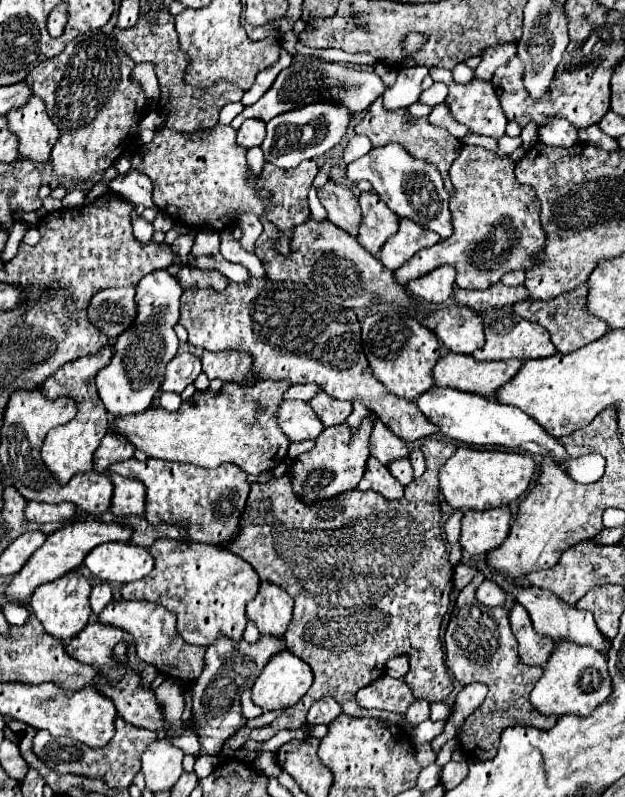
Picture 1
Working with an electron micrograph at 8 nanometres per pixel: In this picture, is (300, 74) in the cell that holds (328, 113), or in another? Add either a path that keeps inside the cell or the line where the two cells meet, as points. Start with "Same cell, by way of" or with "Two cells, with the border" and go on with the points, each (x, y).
Two cells, with the border (280, 114), (308, 106), (309, 104), (316, 104), (317, 102), (332, 102), (347, 108), (352, 117)

